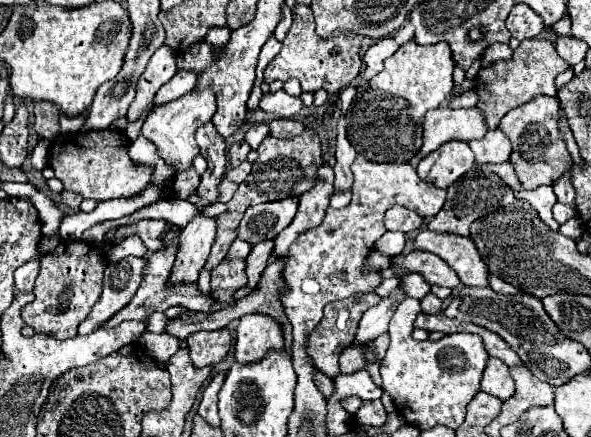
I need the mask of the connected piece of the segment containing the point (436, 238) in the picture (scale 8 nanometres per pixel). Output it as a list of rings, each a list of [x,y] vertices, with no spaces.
[[[421,230],[415,238],[415,246],[445,260],[465,286],[487,286],[487,266],[469,236]]]

